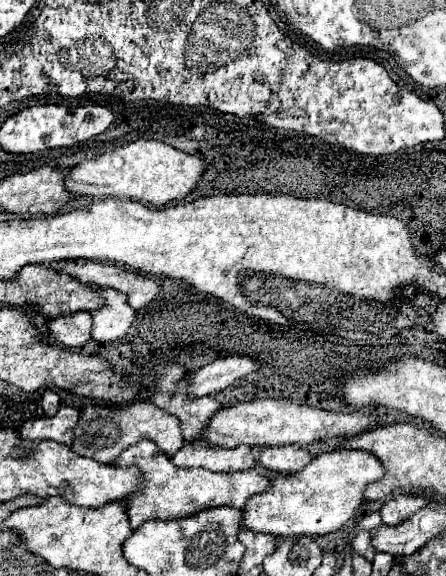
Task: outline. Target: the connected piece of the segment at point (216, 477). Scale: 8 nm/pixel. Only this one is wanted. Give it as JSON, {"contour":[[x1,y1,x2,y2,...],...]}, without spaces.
{"contour":[[140,440,126,448,126,452,120,454,120,458,112,460,110,464,120,464,120,468,138,466,142,472,140,492,134,492,128,500,124,500,128,508,128,522,132,528,138,528,144,520,162,518,184,518,192,516,204,508,214,506,234,506,244,508,246,500,252,494,268,490,270,482,266,476,262,476,256,468,246,472,208,472,204,468,176,468,166,454,162,454,150,440]]}

